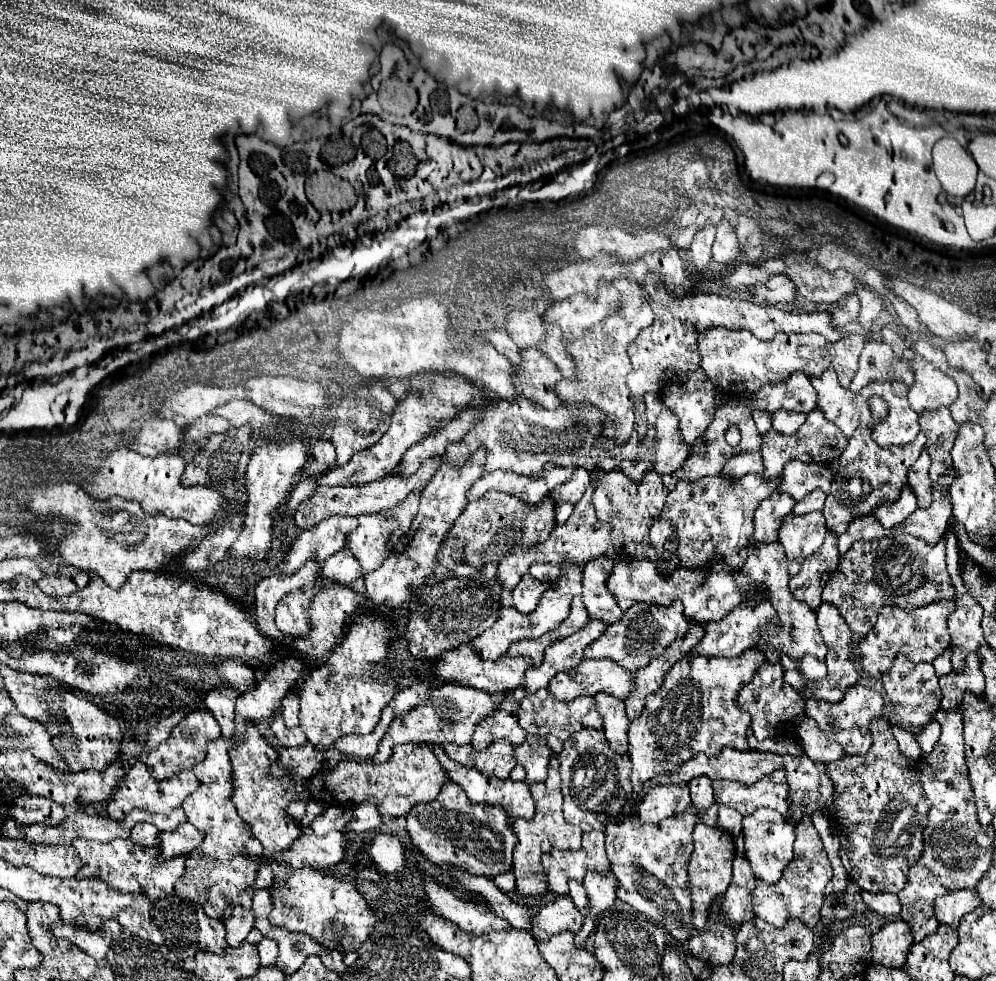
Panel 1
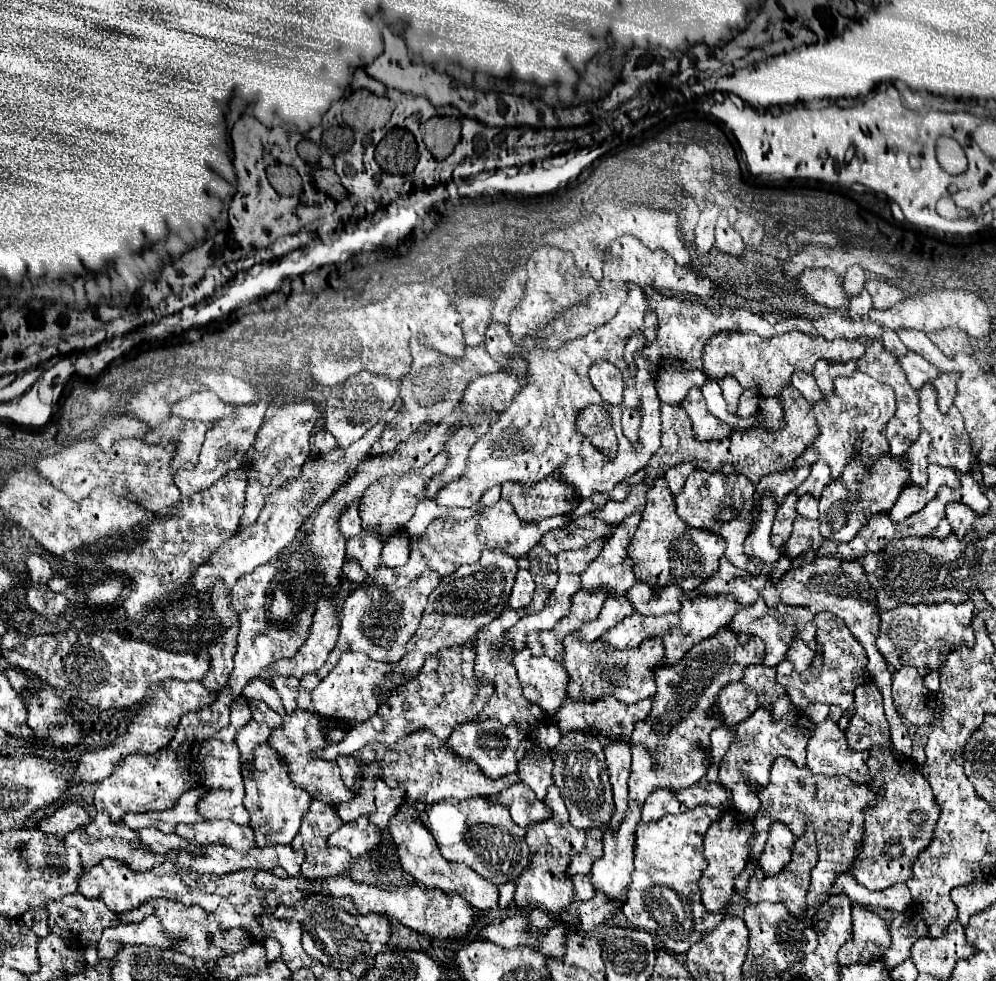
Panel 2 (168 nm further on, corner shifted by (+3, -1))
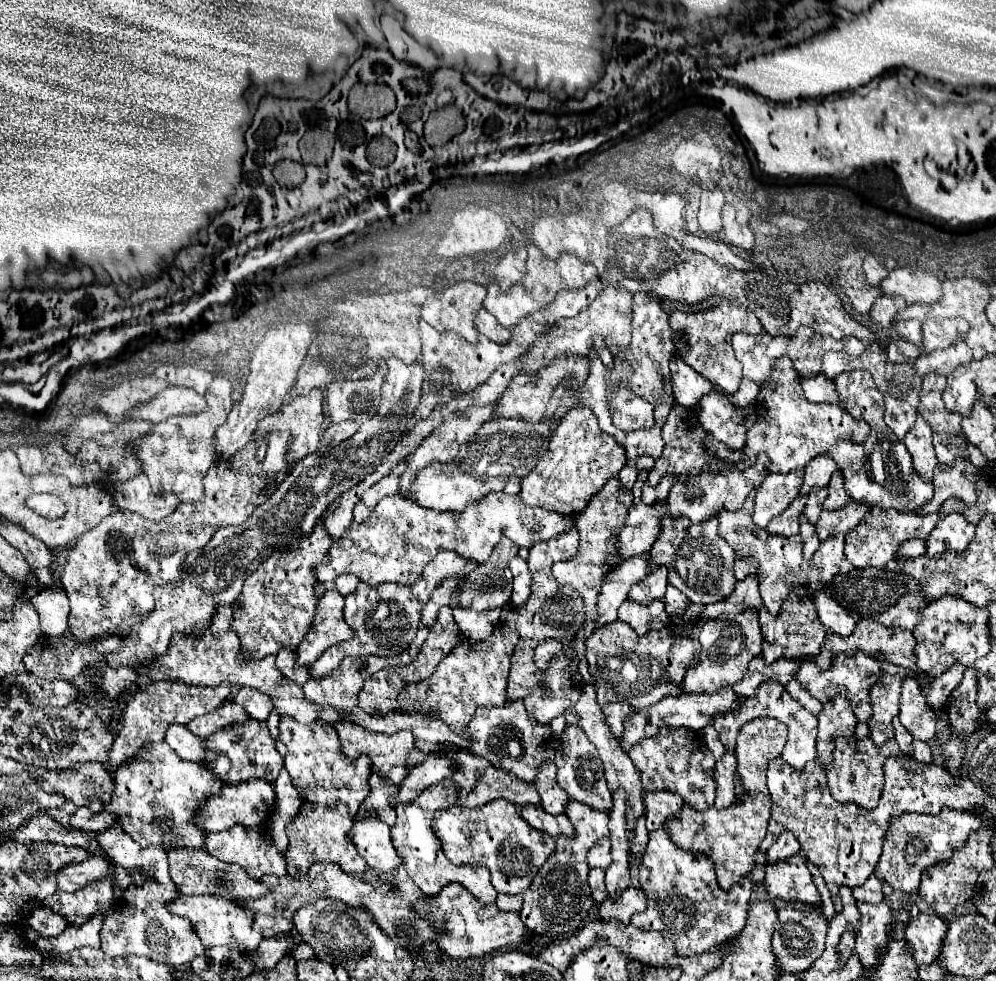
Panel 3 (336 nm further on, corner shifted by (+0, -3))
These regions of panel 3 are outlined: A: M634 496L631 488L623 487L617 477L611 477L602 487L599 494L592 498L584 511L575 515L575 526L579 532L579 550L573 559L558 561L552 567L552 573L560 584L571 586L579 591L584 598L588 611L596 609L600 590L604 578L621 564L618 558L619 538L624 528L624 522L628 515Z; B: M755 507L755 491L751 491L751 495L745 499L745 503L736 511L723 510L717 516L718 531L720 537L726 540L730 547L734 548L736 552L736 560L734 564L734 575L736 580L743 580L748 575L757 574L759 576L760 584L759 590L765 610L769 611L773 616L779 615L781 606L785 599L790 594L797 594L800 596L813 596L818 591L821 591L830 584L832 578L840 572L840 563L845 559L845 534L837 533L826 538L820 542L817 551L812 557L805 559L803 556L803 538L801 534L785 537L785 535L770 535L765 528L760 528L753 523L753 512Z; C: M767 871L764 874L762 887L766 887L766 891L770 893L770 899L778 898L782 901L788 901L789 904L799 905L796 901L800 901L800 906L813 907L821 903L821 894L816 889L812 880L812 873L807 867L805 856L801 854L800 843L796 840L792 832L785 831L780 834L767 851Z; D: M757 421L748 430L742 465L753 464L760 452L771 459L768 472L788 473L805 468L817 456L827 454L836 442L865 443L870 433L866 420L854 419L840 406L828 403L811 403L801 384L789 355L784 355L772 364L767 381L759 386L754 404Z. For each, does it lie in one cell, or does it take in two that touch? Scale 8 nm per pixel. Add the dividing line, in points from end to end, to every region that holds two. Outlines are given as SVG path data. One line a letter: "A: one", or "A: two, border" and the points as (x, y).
A: one
B: two, border (736, 558), (744, 555), (751, 556), (757, 563), (757, 573)
C: two, border (800, 854), (796, 853), (776, 862), (768, 862)
D: one

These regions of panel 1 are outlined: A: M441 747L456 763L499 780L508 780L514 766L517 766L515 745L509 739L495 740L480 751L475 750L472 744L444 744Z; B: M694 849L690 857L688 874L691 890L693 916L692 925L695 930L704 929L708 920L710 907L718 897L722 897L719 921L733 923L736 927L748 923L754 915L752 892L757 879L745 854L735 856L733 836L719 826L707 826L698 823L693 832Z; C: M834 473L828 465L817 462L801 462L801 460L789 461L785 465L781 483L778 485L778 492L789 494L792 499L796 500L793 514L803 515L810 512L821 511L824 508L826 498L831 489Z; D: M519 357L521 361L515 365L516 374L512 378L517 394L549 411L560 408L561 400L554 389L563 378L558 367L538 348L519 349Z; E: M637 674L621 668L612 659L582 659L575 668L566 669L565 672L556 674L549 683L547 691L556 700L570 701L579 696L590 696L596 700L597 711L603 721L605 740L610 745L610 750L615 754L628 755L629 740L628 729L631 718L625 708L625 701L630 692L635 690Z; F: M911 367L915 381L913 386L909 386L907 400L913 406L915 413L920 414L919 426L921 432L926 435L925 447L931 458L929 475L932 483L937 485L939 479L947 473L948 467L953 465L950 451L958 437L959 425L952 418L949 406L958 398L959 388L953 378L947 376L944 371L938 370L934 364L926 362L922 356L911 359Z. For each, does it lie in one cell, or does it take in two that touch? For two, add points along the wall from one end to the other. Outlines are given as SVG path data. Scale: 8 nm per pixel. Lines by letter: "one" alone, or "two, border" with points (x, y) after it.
A: one
B: two, border (735, 856), (732, 863), (732, 877), (722, 897)
C: two, border (827, 494), (819, 489), (814, 489), (797, 501)
D: one
E: two, border (594, 696), (597, 692), (604, 691), (624, 701)
F: two, border (948, 407), (924, 409), (919, 413)

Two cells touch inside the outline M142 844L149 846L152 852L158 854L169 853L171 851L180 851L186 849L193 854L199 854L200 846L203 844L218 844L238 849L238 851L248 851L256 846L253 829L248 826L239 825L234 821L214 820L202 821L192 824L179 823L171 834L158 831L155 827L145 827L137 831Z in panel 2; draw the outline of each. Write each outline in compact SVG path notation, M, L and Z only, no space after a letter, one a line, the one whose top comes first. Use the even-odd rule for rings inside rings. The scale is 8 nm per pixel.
M214 820L192 824L179 823L174 832L182 840L200 848L203 844L218 844L248 851L256 846L253 829L234 821Z
M145 827L144 829L139 829L137 835L141 839L142 844L149 846L152 852L158 854L180 851L182 849L191 851L193 854L199 854L200 852L200 848L182 840L182 837L176 836L175 832L166 834L158 831L155 827Z

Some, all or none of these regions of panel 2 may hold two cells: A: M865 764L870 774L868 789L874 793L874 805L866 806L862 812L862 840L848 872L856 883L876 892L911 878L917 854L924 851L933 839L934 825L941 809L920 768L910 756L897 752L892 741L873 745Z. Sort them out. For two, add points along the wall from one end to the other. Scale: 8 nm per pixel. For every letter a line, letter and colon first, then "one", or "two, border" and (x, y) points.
A: one

